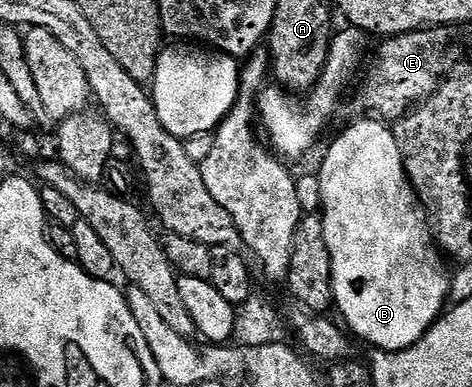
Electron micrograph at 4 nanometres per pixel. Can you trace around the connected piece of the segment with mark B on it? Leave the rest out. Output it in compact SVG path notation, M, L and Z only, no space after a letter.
M361 118L354 122L357 123L347 127L330 144L319 170L319 214L331 256L333 300L336 309L341 309L345 317L344 325L354 335L357 333L377 350L406 350L432 328L446 309L451 278L447 270L445 274L446 259L435 245L421 202L409 177L405 175L405 165L392 129L386 123L375 122L372 118Z

